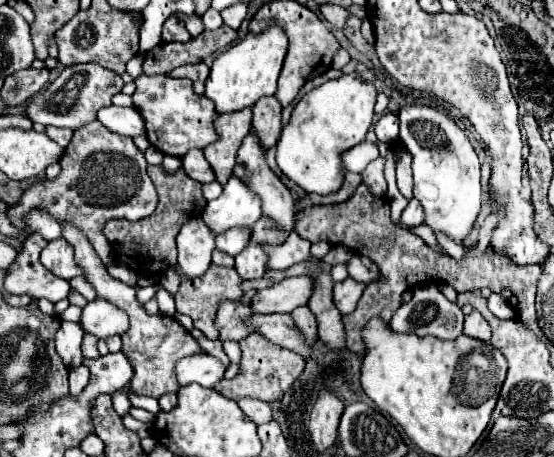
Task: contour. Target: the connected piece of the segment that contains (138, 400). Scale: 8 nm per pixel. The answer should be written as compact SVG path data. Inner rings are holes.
M124 390L124 392L126 392L126 396L128 396L128 400L132 402L132 406L138 406L138 408L146 408L146 410L150 410L152 414L158 414L158 412L160 412L158 400L154 400L154 398L148 398L148 396L136 396L136 394L128 392L128 390Z

